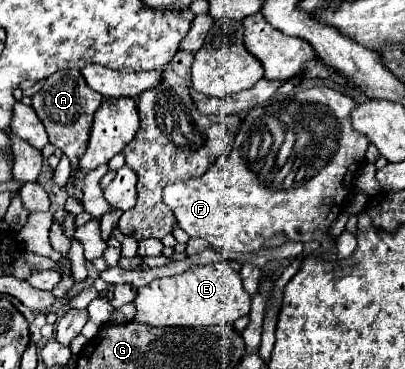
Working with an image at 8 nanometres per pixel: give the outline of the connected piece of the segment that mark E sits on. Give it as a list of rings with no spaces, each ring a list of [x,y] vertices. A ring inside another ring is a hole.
[[[224,261],[196,265],[180,275],[154,279],[140,287],[134,299],[136,323],[154,327],[206,327],[232,323],[250,313],[250,295],[242,287],[240,275]]]

